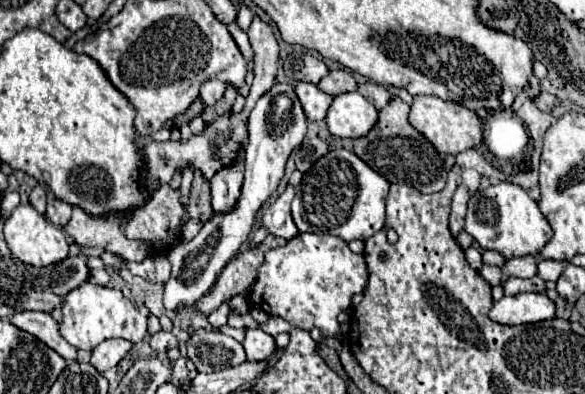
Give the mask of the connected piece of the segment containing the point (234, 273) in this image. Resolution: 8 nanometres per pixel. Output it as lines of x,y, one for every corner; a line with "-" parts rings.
266,236
266,240
256,246
254,250
244,250
236,260
232,260
224,272
220,274
216,288
212,294
204,296
198,302
198,310
204,314
212,314
224,300
240,294
240,296
248,296
250,294
250,286
254,286
254,278
258,276
258,266
262,264
262,258
268,250
284,246
286,240
284,238
276,238
276,236

